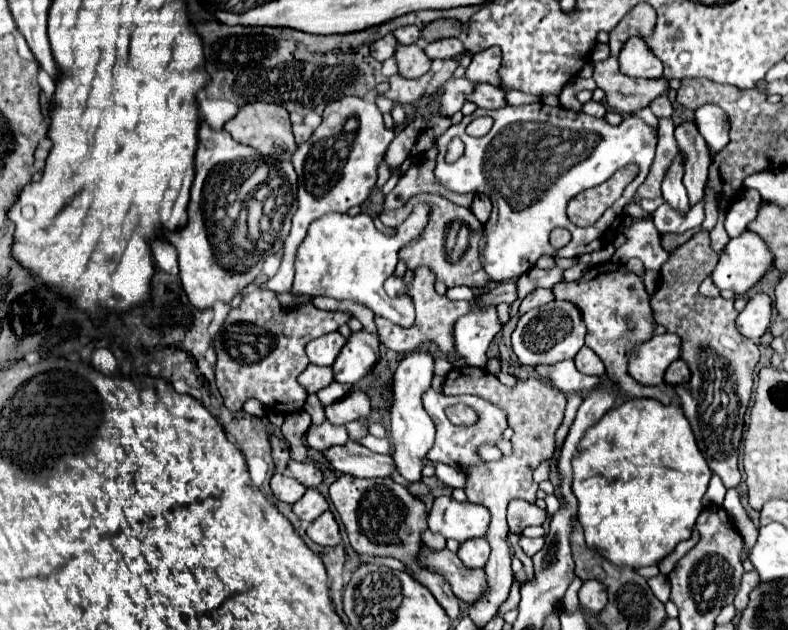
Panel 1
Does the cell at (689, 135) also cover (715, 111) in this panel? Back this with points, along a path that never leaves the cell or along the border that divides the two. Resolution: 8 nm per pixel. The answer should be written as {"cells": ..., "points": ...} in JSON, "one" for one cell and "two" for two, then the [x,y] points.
{"cells":"two","points":[[694,121],[701,136],[705,139],[712,157]]}

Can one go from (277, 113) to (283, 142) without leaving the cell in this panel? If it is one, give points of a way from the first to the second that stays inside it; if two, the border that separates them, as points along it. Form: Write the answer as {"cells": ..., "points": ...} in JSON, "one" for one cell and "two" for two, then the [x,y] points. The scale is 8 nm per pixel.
{"cells":"one","points":[[275,129]]}

